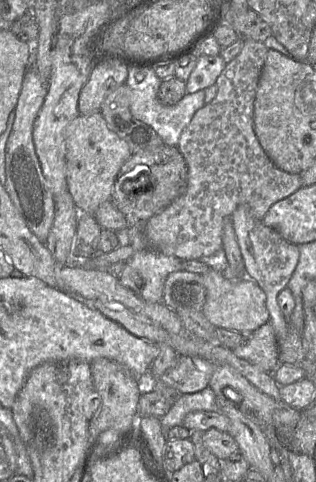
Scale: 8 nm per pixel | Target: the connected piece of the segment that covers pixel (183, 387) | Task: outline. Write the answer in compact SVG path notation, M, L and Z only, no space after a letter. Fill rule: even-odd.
M179 356L177 365L157 381L175 388L182 394L196 393L209 386L215 366L201 358Z

